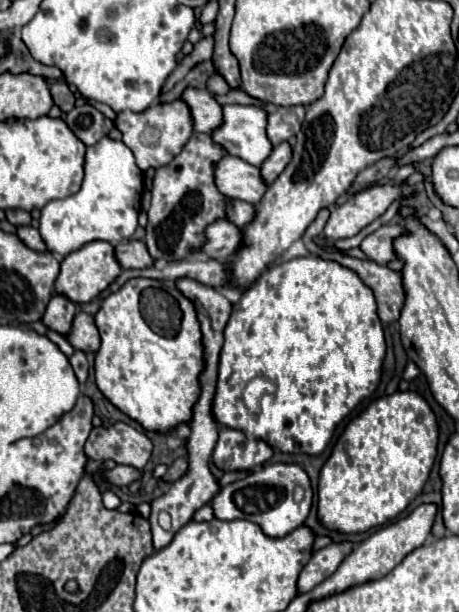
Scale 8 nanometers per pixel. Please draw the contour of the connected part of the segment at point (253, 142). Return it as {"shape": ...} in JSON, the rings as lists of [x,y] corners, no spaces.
{"shape":[[[224,105],[222,107],[222,125],[210,133],[216,145],[222,145],[228,155],[240,157],[246,163],[260,167],[264,159],[272,153],[272,143],[266,137],[266,111],[256,105]]]}

